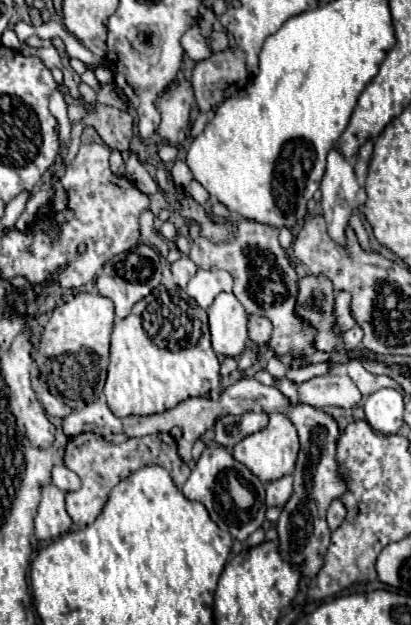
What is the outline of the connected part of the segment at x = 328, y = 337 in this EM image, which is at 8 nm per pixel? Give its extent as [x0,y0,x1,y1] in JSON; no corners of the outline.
[296,276,356,366]

